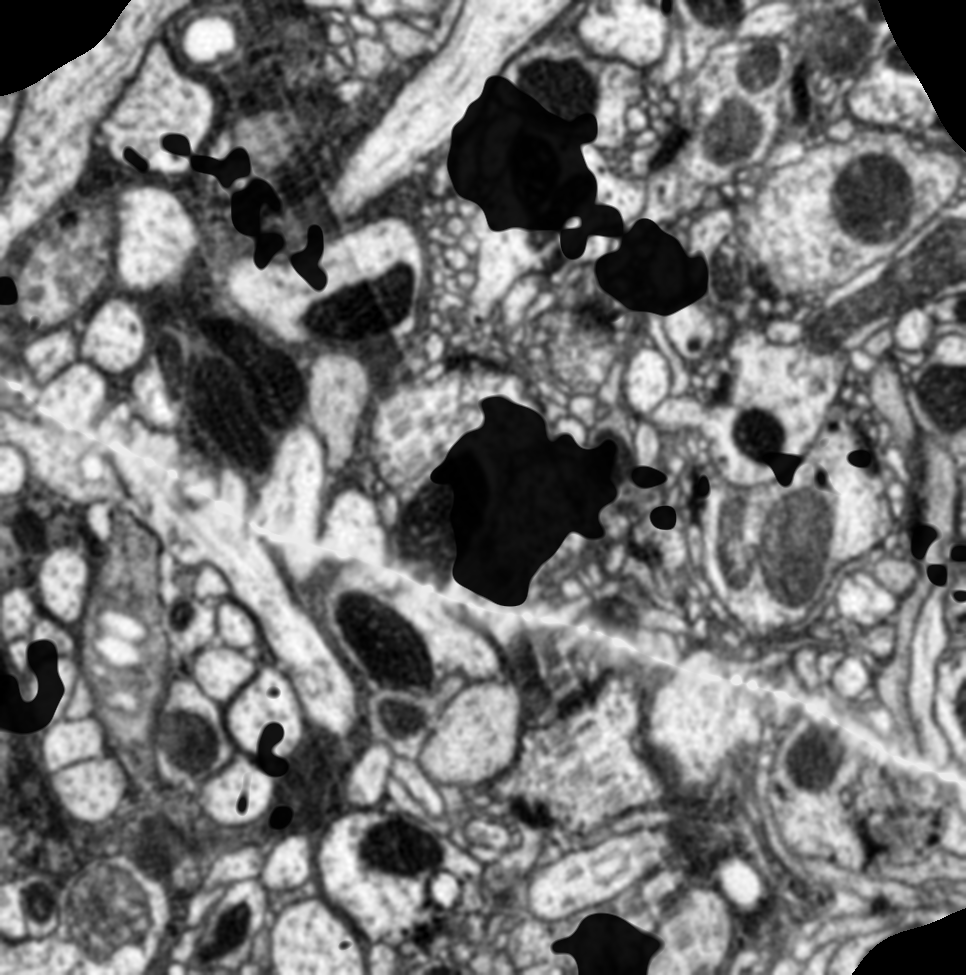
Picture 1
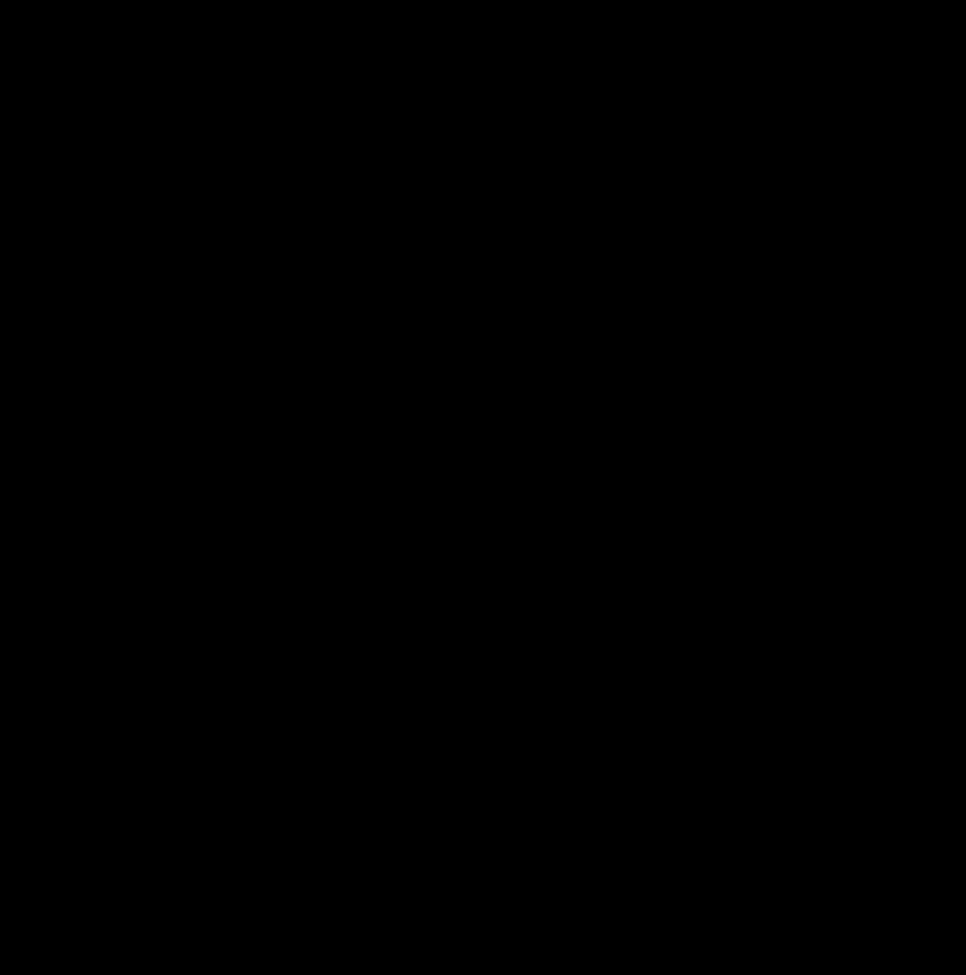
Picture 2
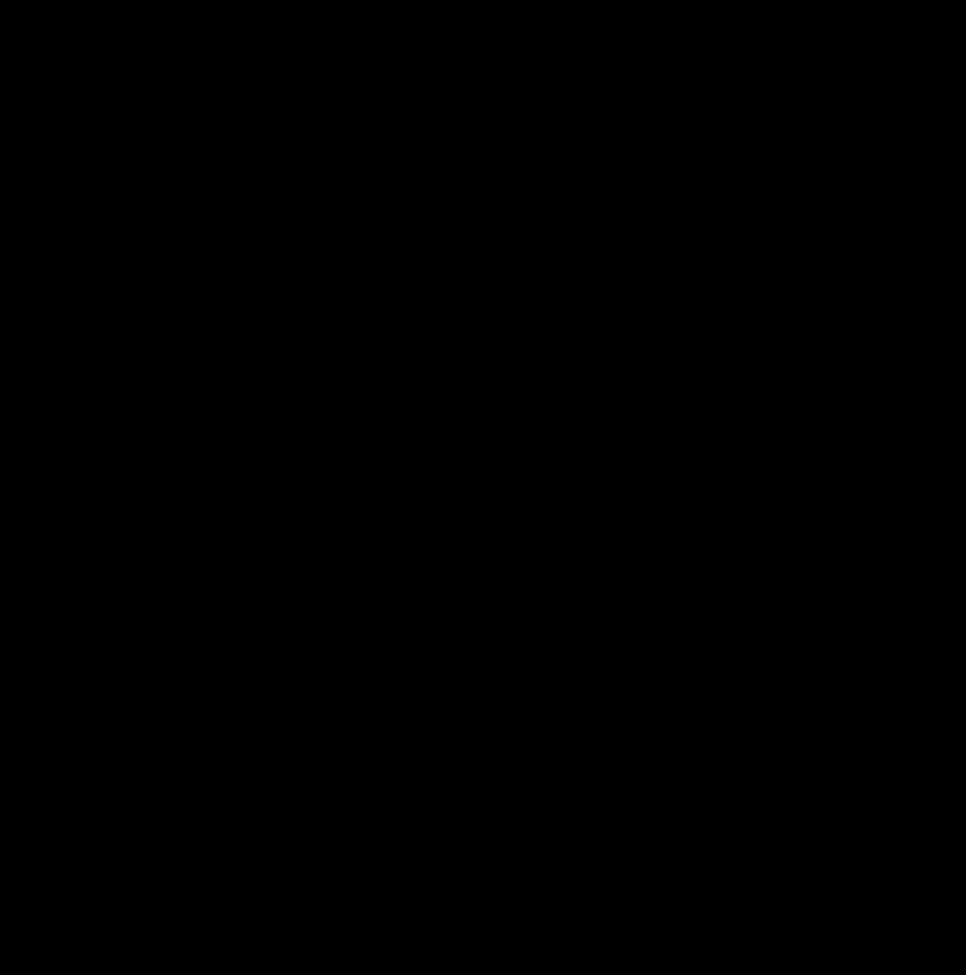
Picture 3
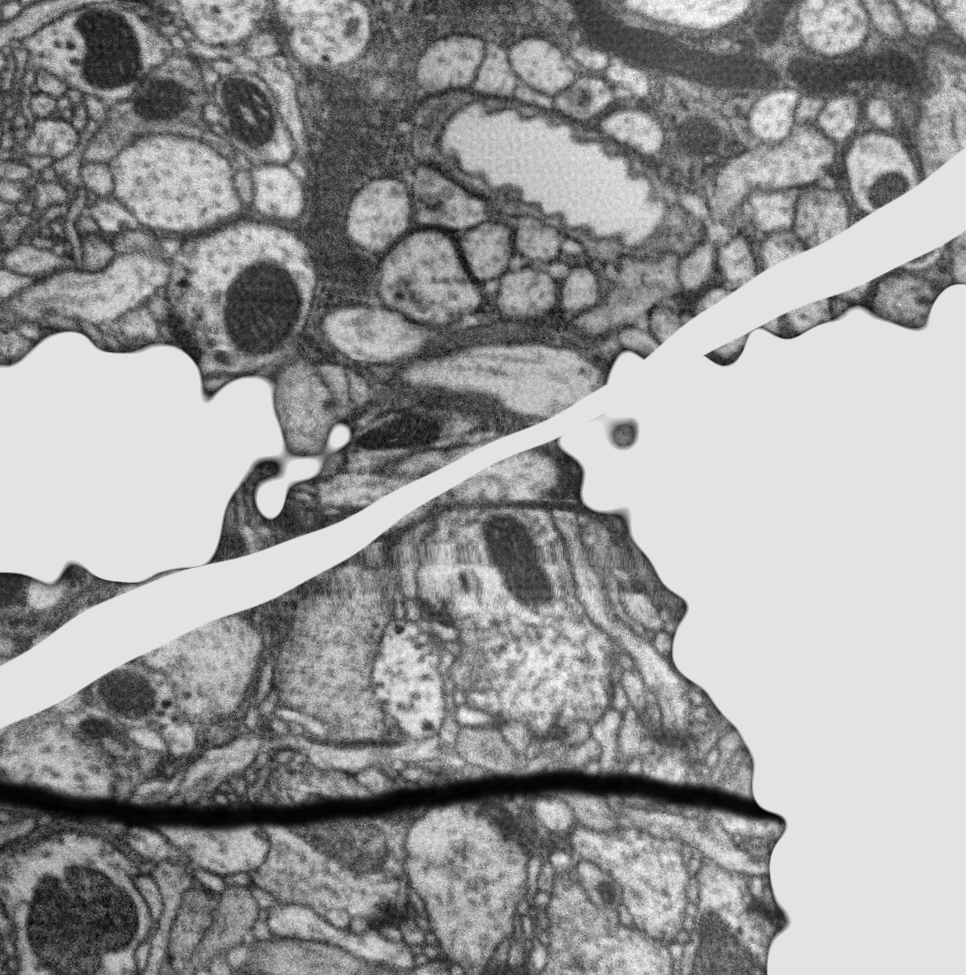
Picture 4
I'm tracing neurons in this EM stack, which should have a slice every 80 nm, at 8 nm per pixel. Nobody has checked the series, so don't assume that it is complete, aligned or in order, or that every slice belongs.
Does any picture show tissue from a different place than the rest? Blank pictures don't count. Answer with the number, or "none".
none

